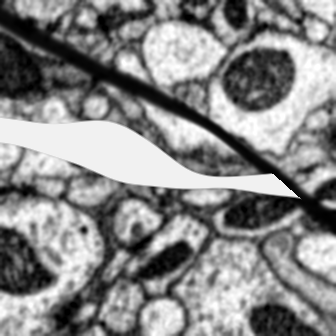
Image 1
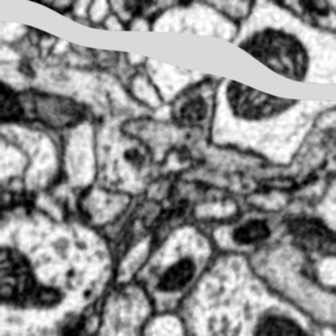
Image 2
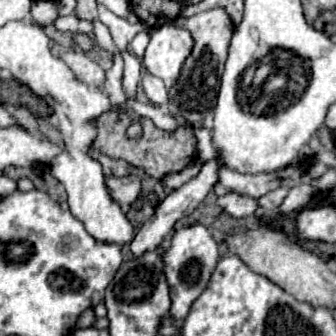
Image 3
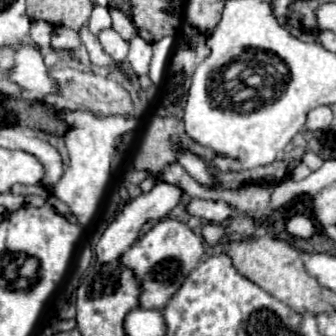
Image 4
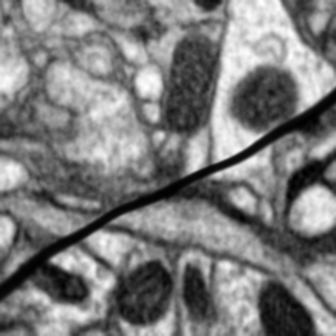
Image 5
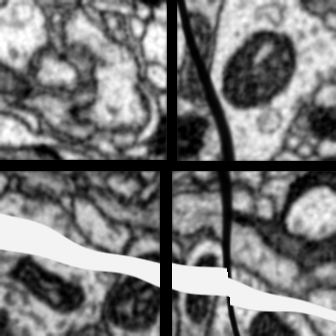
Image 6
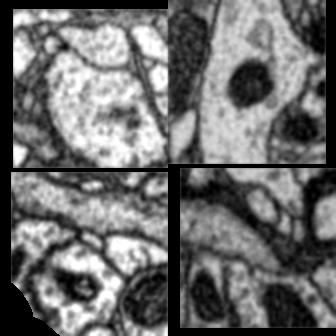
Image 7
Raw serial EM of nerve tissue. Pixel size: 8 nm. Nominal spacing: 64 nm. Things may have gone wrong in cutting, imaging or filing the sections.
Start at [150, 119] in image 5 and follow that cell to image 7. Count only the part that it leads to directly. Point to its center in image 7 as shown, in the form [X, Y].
[165, 105]

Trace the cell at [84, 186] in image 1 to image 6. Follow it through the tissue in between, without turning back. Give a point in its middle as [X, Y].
[125, 187]

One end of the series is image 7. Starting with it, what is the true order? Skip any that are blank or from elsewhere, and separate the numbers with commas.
7, 5, 6, 3, 4, 2, 1

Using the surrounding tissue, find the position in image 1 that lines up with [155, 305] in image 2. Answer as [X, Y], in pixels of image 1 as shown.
[154, 290]

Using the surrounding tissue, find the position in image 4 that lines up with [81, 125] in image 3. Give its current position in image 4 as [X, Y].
[89, 142]

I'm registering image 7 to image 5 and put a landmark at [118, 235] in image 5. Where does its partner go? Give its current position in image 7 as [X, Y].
[128, 238]

